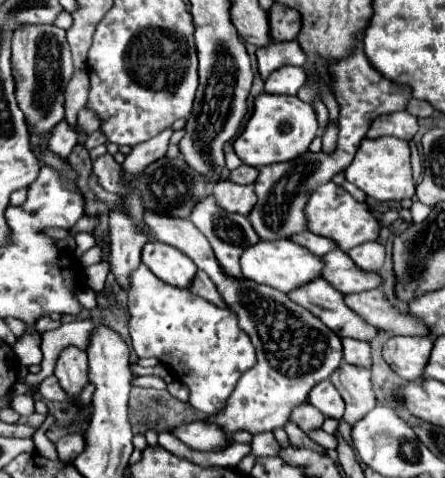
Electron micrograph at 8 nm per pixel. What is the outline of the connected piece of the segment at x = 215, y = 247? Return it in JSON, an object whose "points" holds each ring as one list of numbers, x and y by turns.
{"points":[[208,193,202,201,198,201,194,207,192,207,192,213,190,213,190,221,204,233,204,237,210,241,212,245,212,251,216,255,216,261,220,263,222,271,234,279,242,279,240,275,240,251,244,251,244,247,250,247,252,243,256,243,260,237,256,235,252,223,248,221,248,217,242,217,242,215,234,215,234,213,228,213,226,209,222,209,214,195]]}

